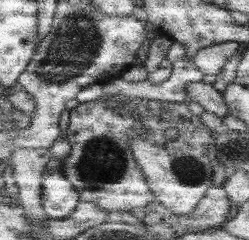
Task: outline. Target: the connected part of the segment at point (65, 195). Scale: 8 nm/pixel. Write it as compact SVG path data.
M60 168L45 173L43 183L44 209L52 220L66 220L76 212L80 203L81 195L74 184L67 178Z

